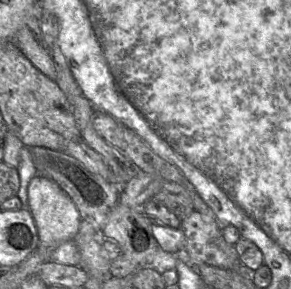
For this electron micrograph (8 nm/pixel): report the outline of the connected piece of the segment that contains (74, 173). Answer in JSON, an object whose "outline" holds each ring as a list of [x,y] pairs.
{"outline":[[[26,146],[29,150],[34,167],[39,174],[49,178],[70,197],[80,214],[80,227],[77,235],[95,235],[103,233],[112,209],[120,196],[120,187],[101,176],[92,173],[79,160],[63,151],[42,146]]]}

